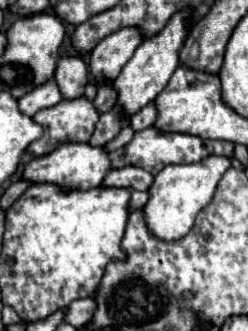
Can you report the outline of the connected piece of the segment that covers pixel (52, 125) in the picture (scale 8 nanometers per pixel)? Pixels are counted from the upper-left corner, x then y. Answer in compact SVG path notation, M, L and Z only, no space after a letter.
M86 97L62 99L58 105L38 111L34 115L34 121L44 127L44 135L34 141L28 151L40 157L52 153L62 143L90 141L98 121L98 111Z

